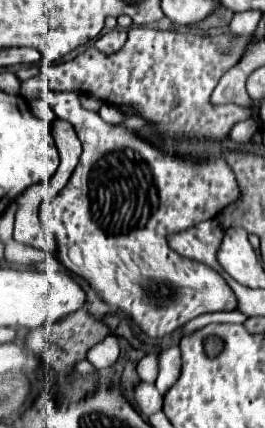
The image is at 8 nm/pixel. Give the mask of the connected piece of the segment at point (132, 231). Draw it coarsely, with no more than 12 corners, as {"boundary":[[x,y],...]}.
{"boundary":[[39,97],[83,145],[39,213],[59,261],[149,337],[233,311],[167,241],[241,197],[171,155]]}

